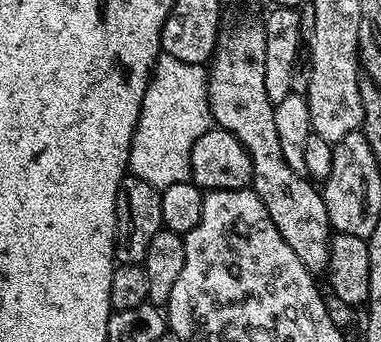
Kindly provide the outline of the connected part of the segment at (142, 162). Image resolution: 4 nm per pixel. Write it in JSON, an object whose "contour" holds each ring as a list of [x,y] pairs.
{"contour":[[[167,55],[157,57],[153,75],[143,94],[143,106],[135,126],[129,151],[128,171],[151,182],[158,190],[175,186],[175,182],[190,182],[191,148],[199,137],[214,127],[209,109],[209,73],[206,65],[179,62]]]}

